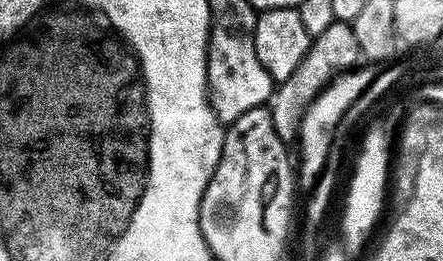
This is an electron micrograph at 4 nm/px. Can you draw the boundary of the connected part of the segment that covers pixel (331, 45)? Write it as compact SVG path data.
M335 22L324 30L324 34L313 37L309 50L300 58L300 66L288 74L286 80L275 87L268 107L272 114L272 124L276 126L276 134L287 142L297 141L302 130L304 114L312 106L312 102L320 95L336 77L343 72L351 71L359 63L362 51L356 46L354 25L350 22Z

